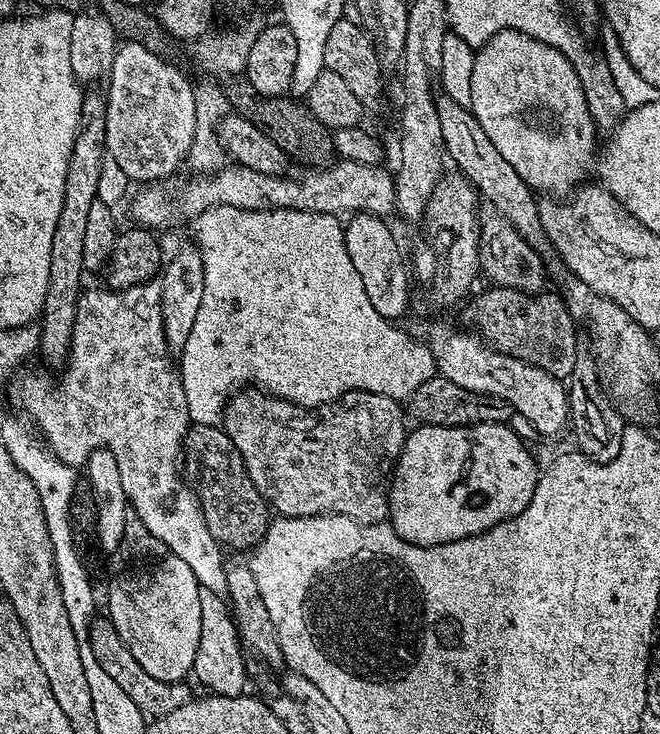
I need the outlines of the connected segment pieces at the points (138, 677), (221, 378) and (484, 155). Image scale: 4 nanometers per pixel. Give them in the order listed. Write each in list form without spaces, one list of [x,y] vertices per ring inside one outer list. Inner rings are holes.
[[[107,618],[93,619],[86,629],[87,636],[87,651],[92,653],[98,666],[102,666],[102,670],[106,670],[106,674],[110,674],[110,678],[114,678],[114,682],[118,682],[118,687],[126,693],[130,702],[134,702],[134,706],[138,706],[138,710],[146,718],[170,714],[170,710],[178,710],[178,706],[182,706],[189,700],[190,692],[188,692],[187,683],[171,684],[162,682],[158,678],[150,678],[150,674],[146,674],[146,670],[142,670],[142,666],[138,666],[134,654],[130,654],[130,650],[122,642],[118,632],[114,630],[111,620]]]
[[[234,206],[210,208],[191,221],[192,236],[197,248],[200,249],[204,273],[206,274],[206,290],[202,290],[202,304],[198,306],[198,316],[194,318],[194,326],[186,338],[186,346],[178,352],[178,371],[182,390],[186,394],[186,410],[192,424],[221,423],[224,407],[228,404],[229,396],[245,385],[255,386],[282,400],[289,400],[300,408],[320,408],[324,404],[339,401],[347,392],[356,392],[356,384],[364,384],[364,392],[373,392],[379,396],[389,396],[391,400],[407,401],[409,396],[434,375],[432,352],[423,339],[415,340],[408,332],[396,332],[397,325],[385,320],[366,296],[366,289],[358,275],[354,261],[346,251],[344,224],[336,214],[318,214],[303,212],[293,208],[263,208],[257,212],[242,210]]]
[[[443,94],[436,96],[436,109],[438,123],[442,126],[444,151],[447,159],[450,158],[456,163],[453,164],[455,171],[467,176],[468,181],[476,187],[477,193],[487,203],[498,206],[498,214],[510,218],[514,230],[518,230],[518,234],[522,234],[522,238],[526,238],[530,246],[534,246],[541,254],[547,253],[550,245],[542,230],[540,208],[533,189],[529,188],[518,170],[514,170],[514,166],[510,166],[510,162],[502,158],[502,154],[495,148],[494,142],[490,142],[486,130],[482,130],[472,111],[454,102],[454,98]]]

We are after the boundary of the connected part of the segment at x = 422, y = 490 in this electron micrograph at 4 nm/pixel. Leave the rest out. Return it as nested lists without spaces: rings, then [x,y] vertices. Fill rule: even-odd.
[[[433,424],[413,427],[405,435],[400,456],[390,477],[388,520],[393,532],[419,548],[465,540],[522,514],[534,498],[541,469],[524,440],[508,424],[470,424],[467,428],[447,428]]]

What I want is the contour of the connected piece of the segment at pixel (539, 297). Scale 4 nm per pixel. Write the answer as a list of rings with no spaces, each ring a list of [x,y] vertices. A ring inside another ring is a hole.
[[[488,286],[481,296],[472,300],[468,320],[481,340],[497,348],[502,354],[538,366],[557,378],[571,377],[578,341],[578,325],[564,304],[563,296],[545,290],[539,294],[519,292],[509,288]]]

